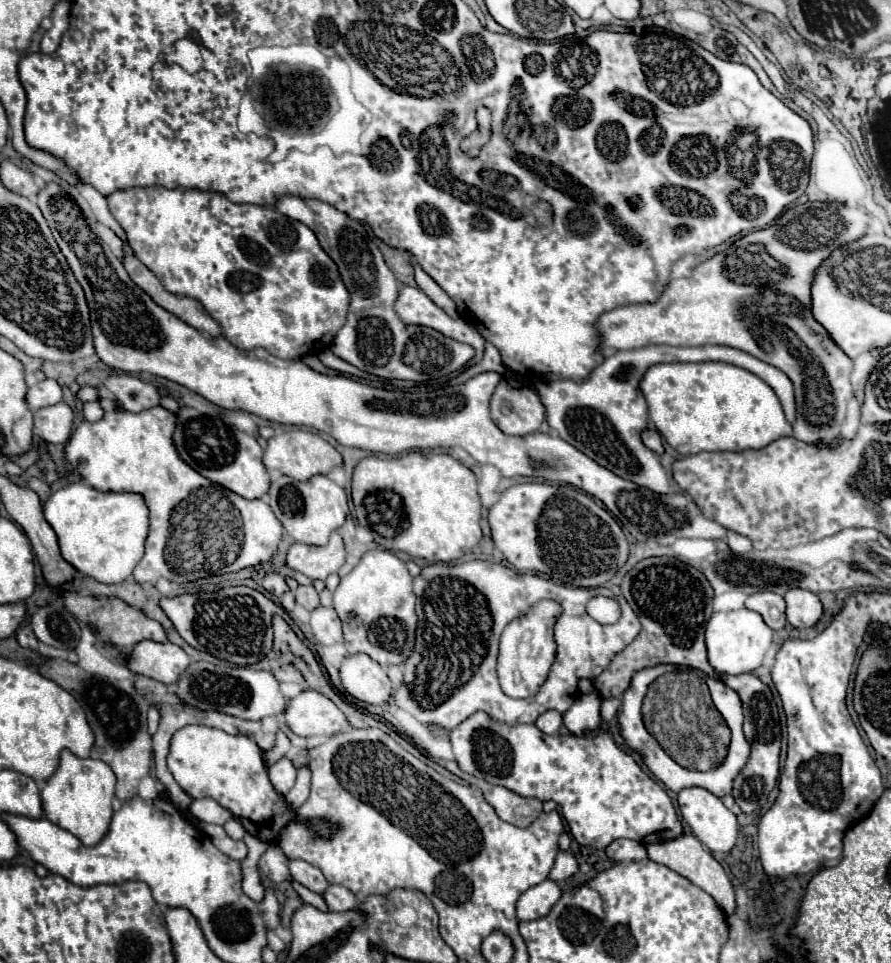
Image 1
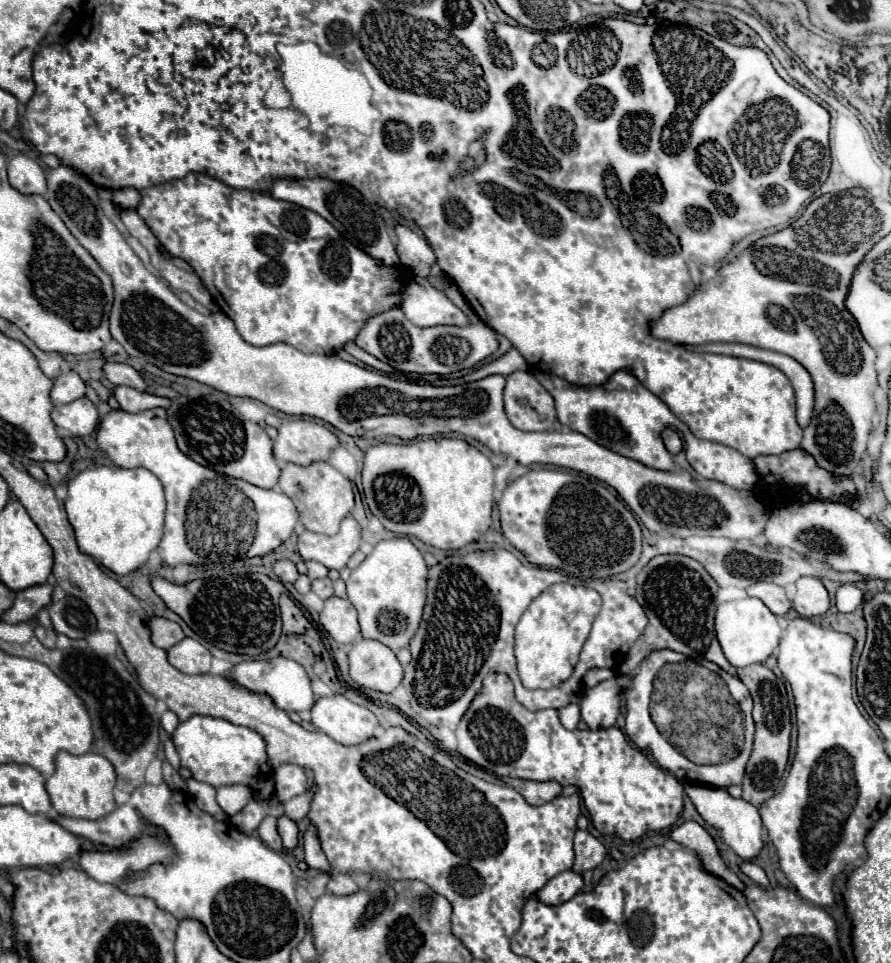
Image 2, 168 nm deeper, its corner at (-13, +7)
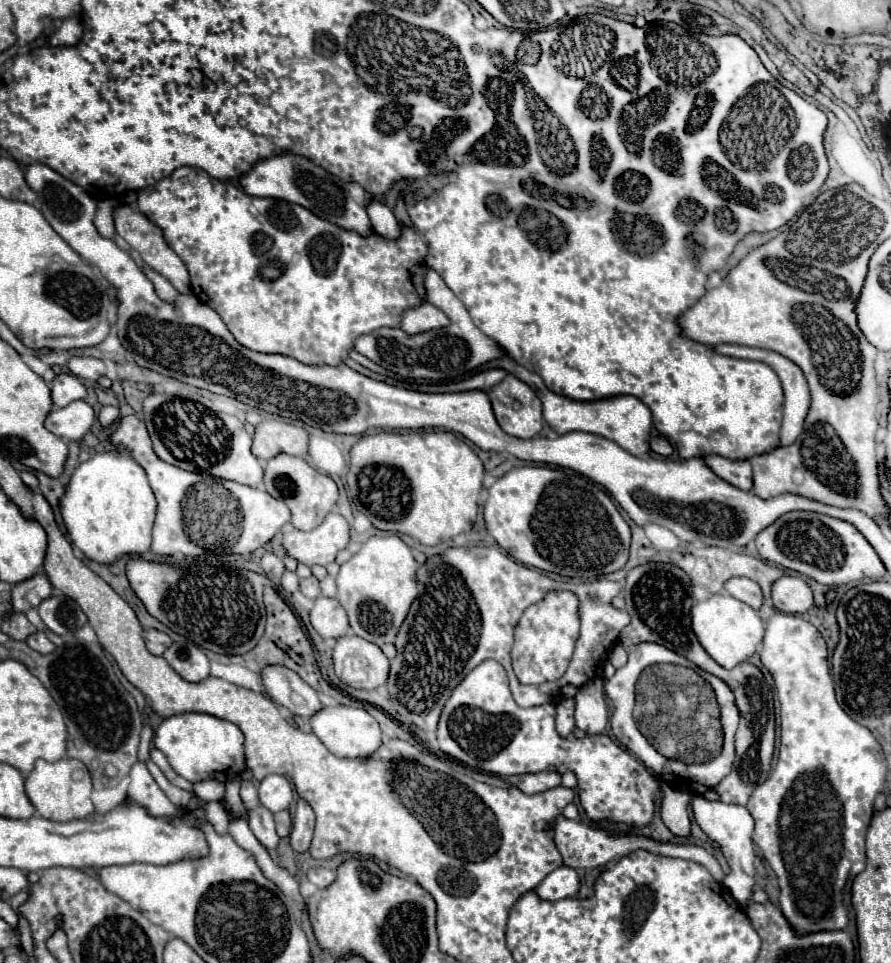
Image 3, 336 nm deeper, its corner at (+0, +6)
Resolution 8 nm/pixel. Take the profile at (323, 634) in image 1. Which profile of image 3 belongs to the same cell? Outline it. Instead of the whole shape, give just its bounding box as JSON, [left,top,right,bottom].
[311,597,349,639]

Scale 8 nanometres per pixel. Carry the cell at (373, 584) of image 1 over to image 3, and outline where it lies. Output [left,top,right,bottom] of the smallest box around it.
[337,535,417,647]

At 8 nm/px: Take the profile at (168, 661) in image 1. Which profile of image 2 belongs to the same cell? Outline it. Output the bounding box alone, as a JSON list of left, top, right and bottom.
[168,638,212,674]

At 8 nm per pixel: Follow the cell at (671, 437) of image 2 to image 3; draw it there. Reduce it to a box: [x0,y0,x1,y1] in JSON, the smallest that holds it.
[651,435,673,457]

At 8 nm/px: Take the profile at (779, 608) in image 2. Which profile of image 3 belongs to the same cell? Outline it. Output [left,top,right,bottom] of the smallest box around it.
[725,577,763,609]

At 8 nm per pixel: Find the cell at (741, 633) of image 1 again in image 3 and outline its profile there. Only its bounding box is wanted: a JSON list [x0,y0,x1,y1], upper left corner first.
[691,593,765,669]

